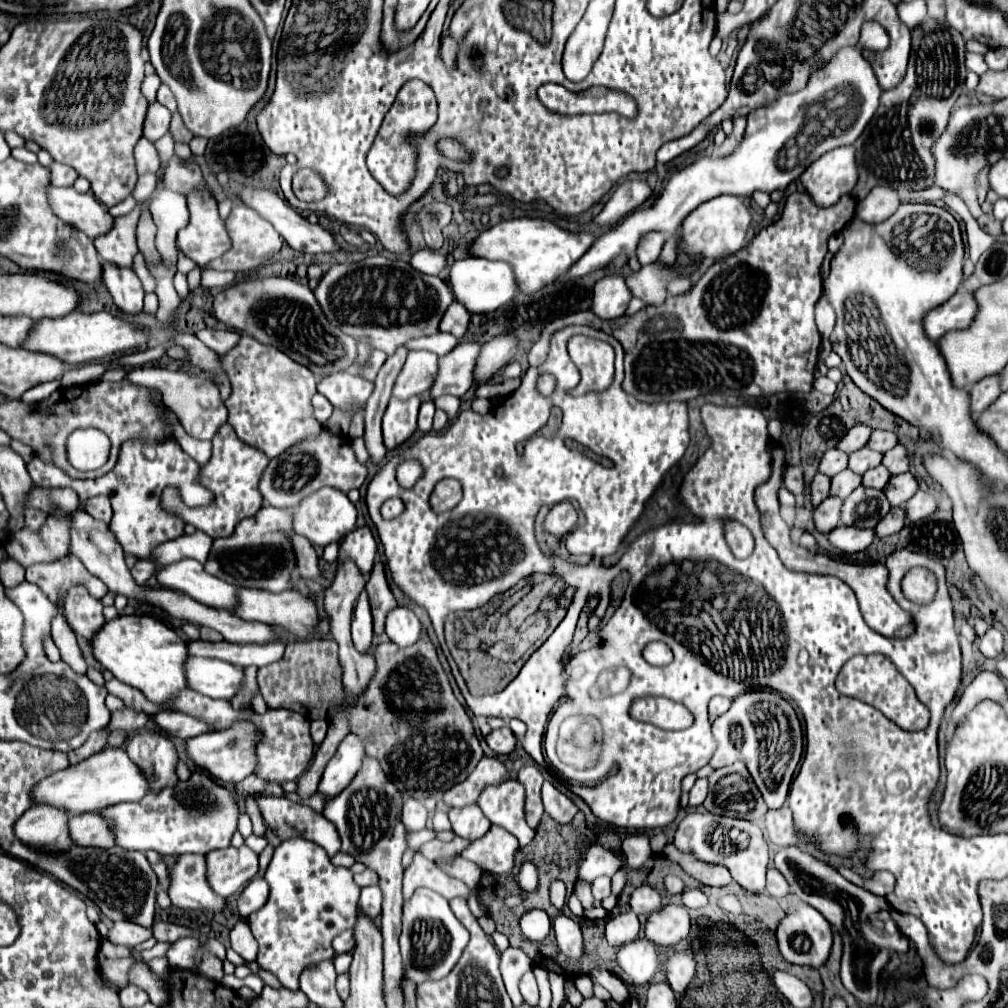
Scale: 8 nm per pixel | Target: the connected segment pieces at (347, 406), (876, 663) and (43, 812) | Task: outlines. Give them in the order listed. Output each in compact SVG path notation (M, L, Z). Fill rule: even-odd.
M337 372L319 380L317 392L321 392L335 408L351 412L363 402L367 402L373 392L373 382L363 380L359 376L351 376L347 372Z
M855 656L851 658L837 676L837 690L845 696L857 698L893 720L903 730L923 730L929 724L929 710L917 700L911 684L885 660L885 656Z
M39 804L27 810L15 824L17 838L29 842L31 848L67 848L73 844L69 840L69 818L65 808L55 808L49 804Z

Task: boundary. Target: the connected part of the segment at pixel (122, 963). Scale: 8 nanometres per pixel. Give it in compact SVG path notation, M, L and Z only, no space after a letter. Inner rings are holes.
M121 958L121 960L105 960L103 966L101 966L101 972L111 980L115 982L117 986L125 988L129 982L127 982L127 972L129 968L133 966L135 958Z

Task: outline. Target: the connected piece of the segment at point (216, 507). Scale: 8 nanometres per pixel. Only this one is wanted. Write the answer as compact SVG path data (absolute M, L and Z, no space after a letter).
M223 424L221 430L217 432L217 436L213 438L211 460L201 468L199 480L197 480L201 486L205 486L207 490L213 492L213 496L215 496L213 502L207 506L201 506L201 508L189 508L183 504L179 490L167 486L163 490L163 506L161 508L167 514L175 514L185 524L191 524L197 530L209 534L213 540L231 536L237 522L253 516L261 508L263 496L259 492L259 482L263 478L267 464L269 464L269 458L265 456L265 452L261 452L261 450L257 450L245 442L241 444L241 440L233 432L233 428L229 424Z

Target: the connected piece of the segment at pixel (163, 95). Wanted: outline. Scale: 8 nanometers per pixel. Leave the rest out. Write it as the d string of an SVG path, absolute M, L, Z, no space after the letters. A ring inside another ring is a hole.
M161 84L159 92L157 92L157 102L161 102L163 106L167 106L171 112L177 112L177 100L175 100L173 92L169 92L169 88L165 84Z

